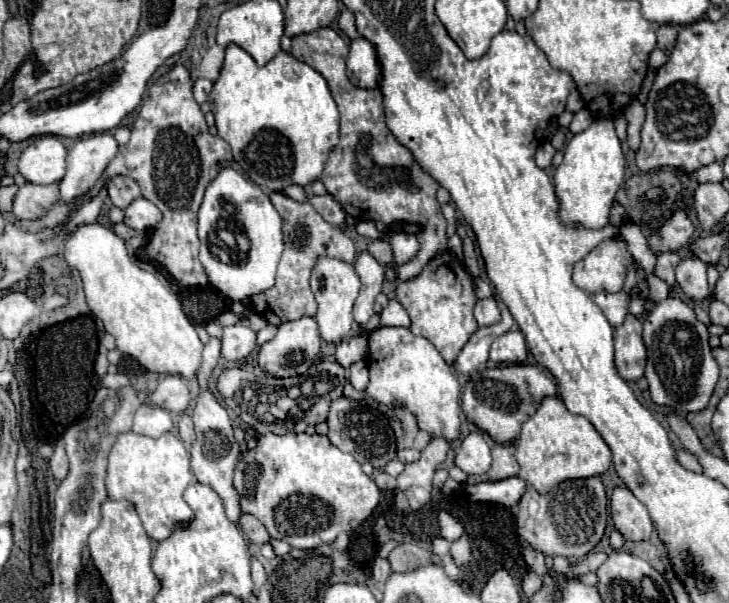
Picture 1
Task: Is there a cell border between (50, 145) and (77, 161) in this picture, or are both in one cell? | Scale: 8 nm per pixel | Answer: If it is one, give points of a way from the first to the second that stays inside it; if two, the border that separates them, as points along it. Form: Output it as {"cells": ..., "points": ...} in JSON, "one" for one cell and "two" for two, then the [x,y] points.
{"cells":"two","points":[[59,183],[65,176],[68,146]]}

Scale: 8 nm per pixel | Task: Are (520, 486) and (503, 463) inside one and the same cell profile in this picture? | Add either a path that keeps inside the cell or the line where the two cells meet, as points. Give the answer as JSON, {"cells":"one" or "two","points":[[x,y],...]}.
{"cells":"two","points":[[467,483],[473,484],[477,483],[477,481],[505,480],[506,478],[511,478],[512,476],[518,475]]}

